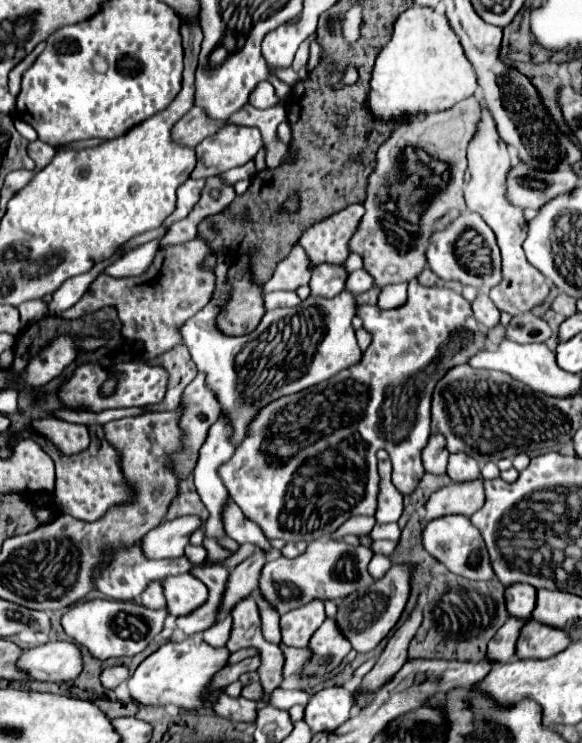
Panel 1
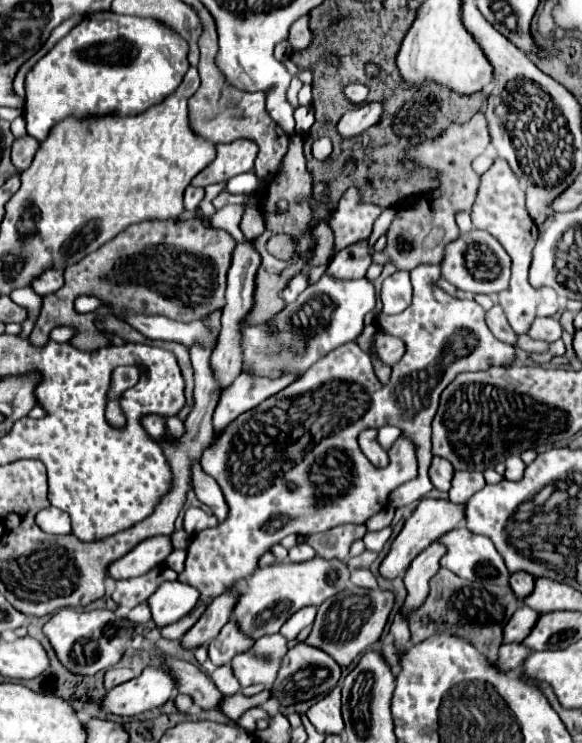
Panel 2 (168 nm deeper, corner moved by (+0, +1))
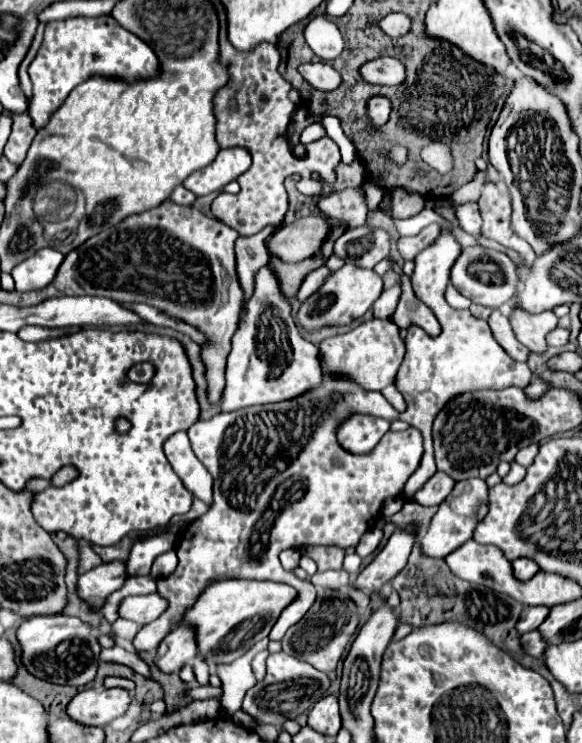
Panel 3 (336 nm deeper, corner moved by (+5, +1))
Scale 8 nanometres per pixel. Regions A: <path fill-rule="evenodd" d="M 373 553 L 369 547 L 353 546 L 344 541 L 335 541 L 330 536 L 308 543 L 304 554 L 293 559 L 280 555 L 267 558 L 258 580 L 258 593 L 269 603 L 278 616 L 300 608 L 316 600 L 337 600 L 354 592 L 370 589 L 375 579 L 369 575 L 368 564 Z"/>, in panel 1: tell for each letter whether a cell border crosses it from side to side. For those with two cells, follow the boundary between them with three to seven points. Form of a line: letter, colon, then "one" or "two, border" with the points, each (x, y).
A: one

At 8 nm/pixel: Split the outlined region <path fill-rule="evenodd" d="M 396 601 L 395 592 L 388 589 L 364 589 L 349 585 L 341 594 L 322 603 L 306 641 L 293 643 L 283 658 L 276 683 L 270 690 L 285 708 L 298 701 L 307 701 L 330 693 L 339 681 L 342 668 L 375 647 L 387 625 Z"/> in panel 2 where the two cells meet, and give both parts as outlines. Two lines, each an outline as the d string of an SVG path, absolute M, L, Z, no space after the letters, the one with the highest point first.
M349 585L341 594L322 603L312 624L307 644L328 652L341 668L348 667L357 657L375 647L387 625L387 619L396 601L395 592L388 589L364 589Z
M295 641L292 648L288 648L276 683L272 684L270 690L272 697L276 697L280 705L285 708L298 701L307 701L317 695L322 697L330 693L337 686L341 674L340 664L328 652L321 650L320 647L314 647L313 644L307 644L306 641Z

